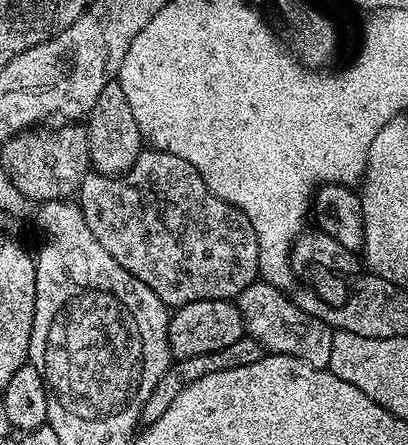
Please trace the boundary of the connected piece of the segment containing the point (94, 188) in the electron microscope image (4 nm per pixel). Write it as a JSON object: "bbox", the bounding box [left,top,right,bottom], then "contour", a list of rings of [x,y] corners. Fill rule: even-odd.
{"bbox":[77,148,259,308],"contour":[[[147,148],[139,153],[131,170],[120,177],[89,172],[79,185],[77,205],[97,244],[121,268],[144,282],[168,308],[201,300],[235,300],[259,278],[259,241],[249,216],[218,198],[201,180],[197,168],[181,160],[181,156]]]}

